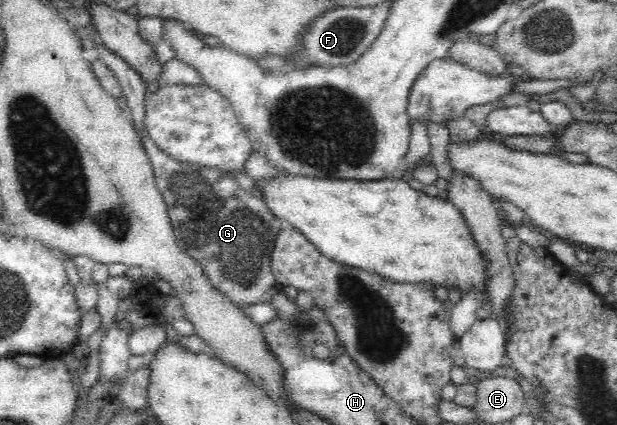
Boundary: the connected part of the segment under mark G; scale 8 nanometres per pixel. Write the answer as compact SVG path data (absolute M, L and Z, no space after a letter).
M103 46L95 48L121 85L123 102L130 108L131 122L149 157L157 188L167 205L175 243L189 258L199 262L211 285L234 303L270 302L281 287L273 275L270 254L285 222L273 217L259 196L241 188L233 176L218 168L179 162L157 147L149 139L144 125L145 97L150 88L123 58Z

